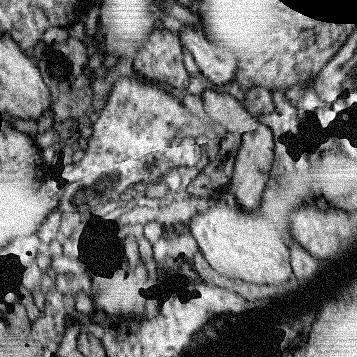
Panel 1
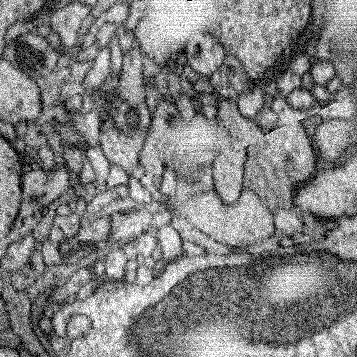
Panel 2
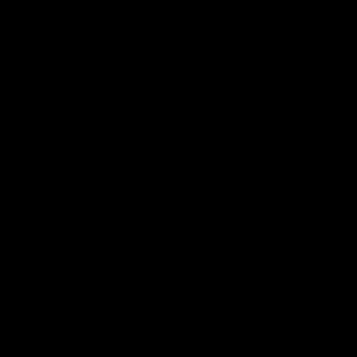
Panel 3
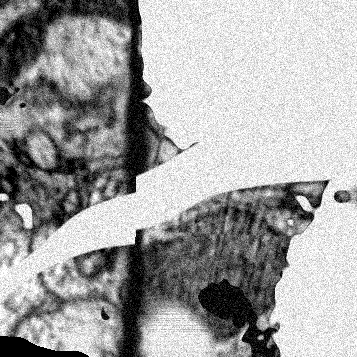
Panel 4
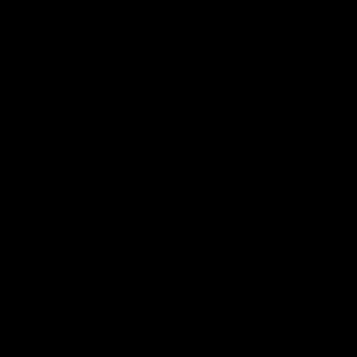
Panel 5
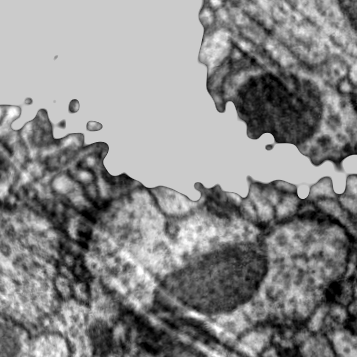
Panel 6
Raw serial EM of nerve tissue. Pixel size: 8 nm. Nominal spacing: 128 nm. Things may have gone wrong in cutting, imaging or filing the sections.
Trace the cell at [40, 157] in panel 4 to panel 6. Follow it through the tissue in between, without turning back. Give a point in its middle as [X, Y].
[77, 226]

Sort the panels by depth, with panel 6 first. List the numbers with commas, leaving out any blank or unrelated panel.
6, 4, 1, 2

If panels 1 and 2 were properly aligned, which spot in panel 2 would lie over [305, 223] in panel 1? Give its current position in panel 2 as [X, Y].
[286, 180]

